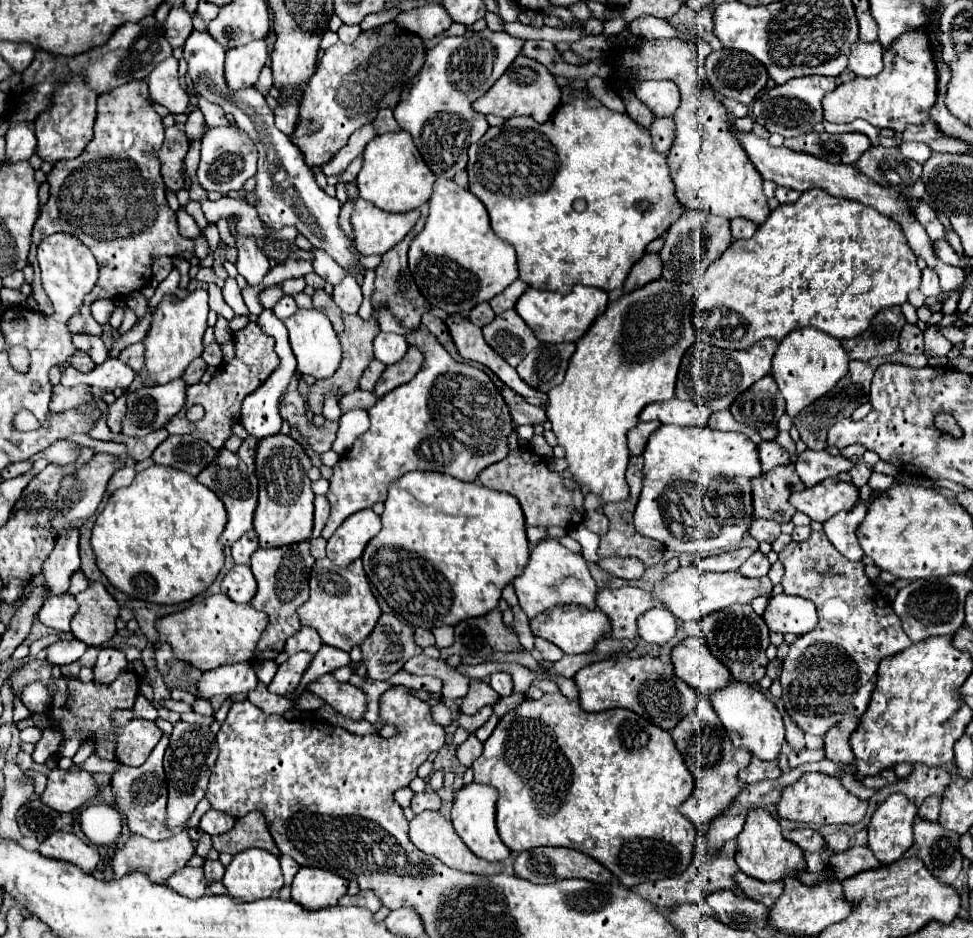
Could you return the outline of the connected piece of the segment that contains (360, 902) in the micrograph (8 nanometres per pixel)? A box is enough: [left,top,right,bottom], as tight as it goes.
[340,890,382,912]

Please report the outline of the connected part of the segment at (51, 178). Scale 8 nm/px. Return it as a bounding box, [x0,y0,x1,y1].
[28,82,194,336]

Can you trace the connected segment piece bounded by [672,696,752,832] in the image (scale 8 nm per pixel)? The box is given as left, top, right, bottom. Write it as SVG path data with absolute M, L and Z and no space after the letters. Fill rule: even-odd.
M704 696L698 698L698 710L694 714L688 714L672 730L672 738L686 762L688 770L696 778L696 788L694 788L692 796L680 804L680 812L696 826L696 830L704 832L708 828L708 824L714 818L722 816L726 812L726 808L734 802L734 798L744 790L746 784L738 780L738 772L748 766L752 754L748 754L748 750L744 750L744 748L732 746L720 718L716 716L716 712L710 706L710 700L706 700Z

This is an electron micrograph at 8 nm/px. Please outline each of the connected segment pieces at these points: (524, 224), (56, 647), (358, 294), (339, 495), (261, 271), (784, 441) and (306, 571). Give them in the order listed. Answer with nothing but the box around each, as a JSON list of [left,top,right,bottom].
[[466,98,682,344],[48,638,86,666],[332,276,362,314],[322,328,516,540],[235,234,270,286],[776,432,798,464],[248,542,314,666]]

